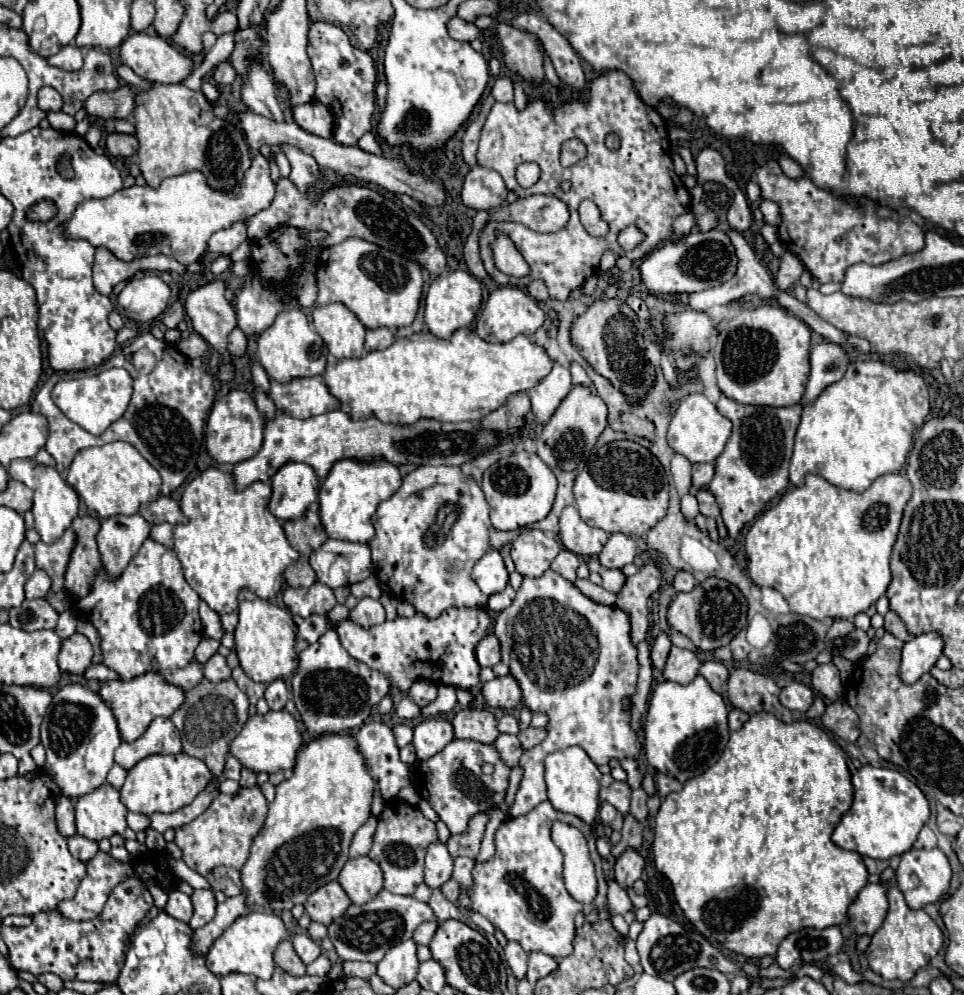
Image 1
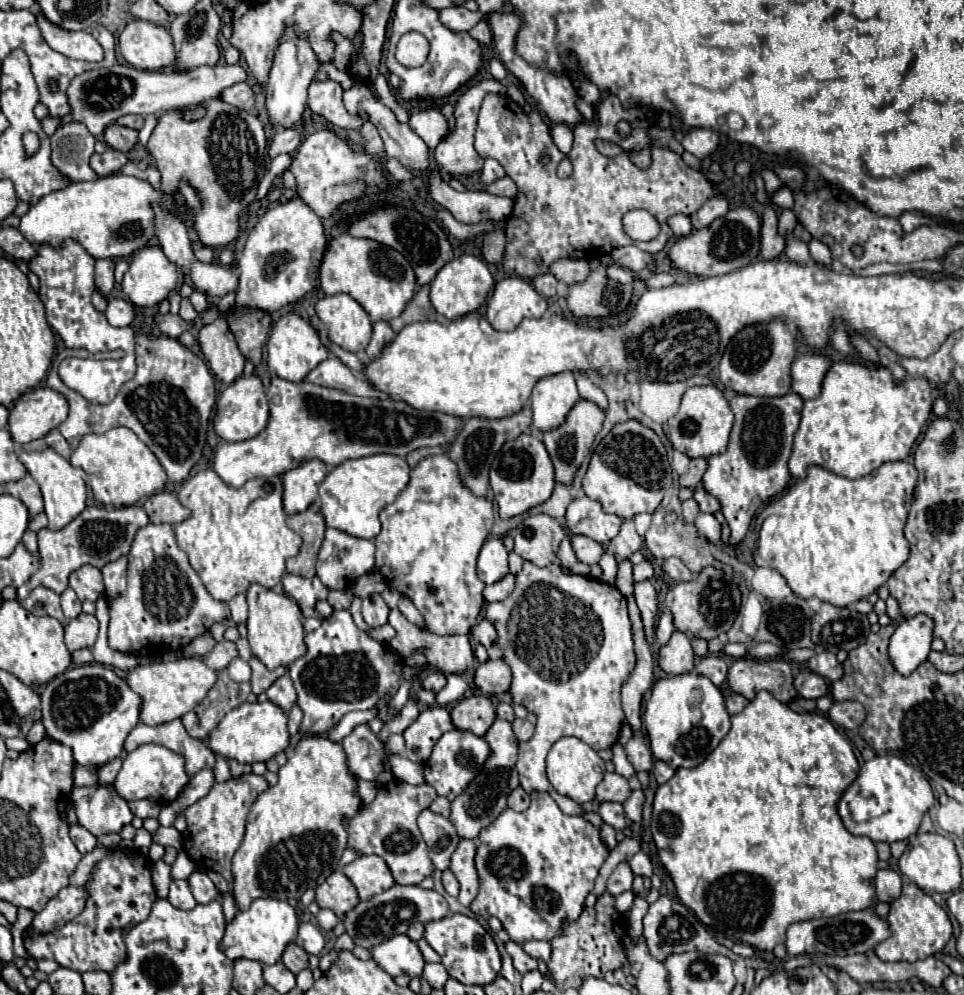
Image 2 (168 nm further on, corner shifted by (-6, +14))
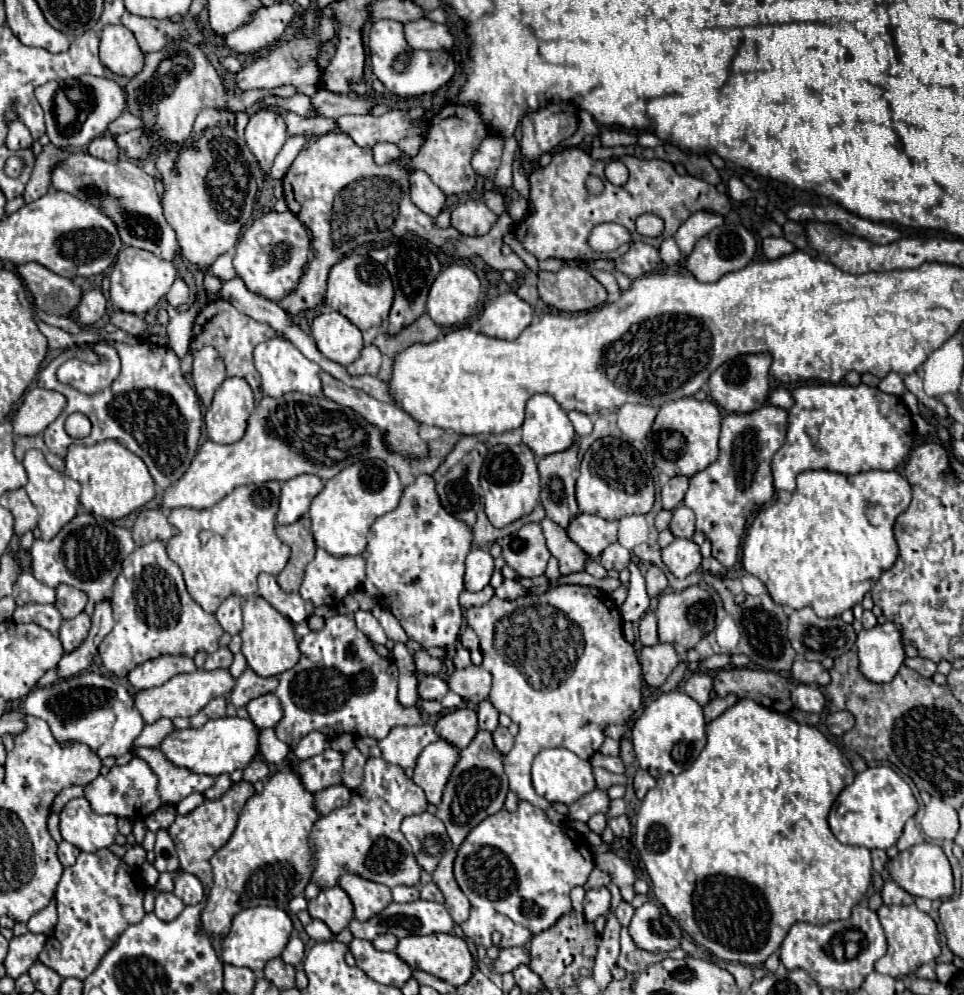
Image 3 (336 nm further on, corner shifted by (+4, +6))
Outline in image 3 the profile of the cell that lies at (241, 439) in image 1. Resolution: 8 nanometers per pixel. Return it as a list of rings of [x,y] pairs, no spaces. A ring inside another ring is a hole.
[[[226,378],[220,384],[220,388],[216,390],[212,406],[204,416],[208,436],[218,444],[232,444],[232,442],[240,440],[246,432],[246,422],[248,422],[248,416],[252,414],[252,410],[254,410],[254,394],[252,394],[252,388],[248,386],[248,382],[244,378]]]

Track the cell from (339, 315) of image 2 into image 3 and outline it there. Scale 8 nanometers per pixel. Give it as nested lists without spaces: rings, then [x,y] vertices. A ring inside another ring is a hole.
[[[324,310],[312,322],[310,336],[318,350],[340,366],[352,364],[362,350],[362,332],[340,312]]]

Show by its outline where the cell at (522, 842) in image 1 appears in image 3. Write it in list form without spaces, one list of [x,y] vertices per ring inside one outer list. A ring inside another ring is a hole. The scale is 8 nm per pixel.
[[[520,802],[516,812],[508,812],[502,808],[498,814],[484,818],[484,822],[472,828],[468,838],[464,838],[464,842],[456,852],[454,876],[460,890],[472,904],[470,918],[460,928],[476,946],[490,948],[494,932],[502,936],[500,948],[524,946],[530,942],[530,938],[528,936],[512,938],[512,924],[524,926],[530,932],[530,936],[550,928],[562,914],[572,910],[570,890],[574,886],[584,886],[592,868],[594,868],[594,858],[588,840],[582,834],[574,832],[570,826],[552,824],[546,818],[546,814],[540,808],[532,806],[530,802]]]

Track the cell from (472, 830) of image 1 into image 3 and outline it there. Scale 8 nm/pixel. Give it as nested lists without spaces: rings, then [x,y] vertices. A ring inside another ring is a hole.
[[[480,730],[474,736],[474,740],[464,750],[460,750],[460,758],[448,778],[442,802],[438,804],[436,810],[436,816],[444,822],[454,846],[460,846],[460,842],[468,836],[468,832],[474,826],[478,826],[484,818],[502,810],[506,794],[508,794],[508,778],[504,776],[502,770],[502,754],[496,750],[492,734]]]

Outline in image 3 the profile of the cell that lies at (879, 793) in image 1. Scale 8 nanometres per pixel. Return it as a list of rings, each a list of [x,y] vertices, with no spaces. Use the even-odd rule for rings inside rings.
[[[888,765],[868,767],[864,772],[856,774],[854,782],[846,786],[836,798],[828,824],[832,834],[842,844],[864,846],[864,848],[890,848],[898,842],[904,822],[912,818],[918,810],[918,802],[910,790],[910,786]]]

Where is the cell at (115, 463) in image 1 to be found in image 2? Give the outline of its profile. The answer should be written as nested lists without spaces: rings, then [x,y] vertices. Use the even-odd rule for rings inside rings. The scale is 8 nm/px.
[[[124,426],[108,430],[106,434],[86,434],[80,440],[80,446],[72,452],[70,464],[88,474],[88,486],[94,498],[106,506],[132,506],[144,496],[160,492],[166,484],[166,472],[154,452]]]

